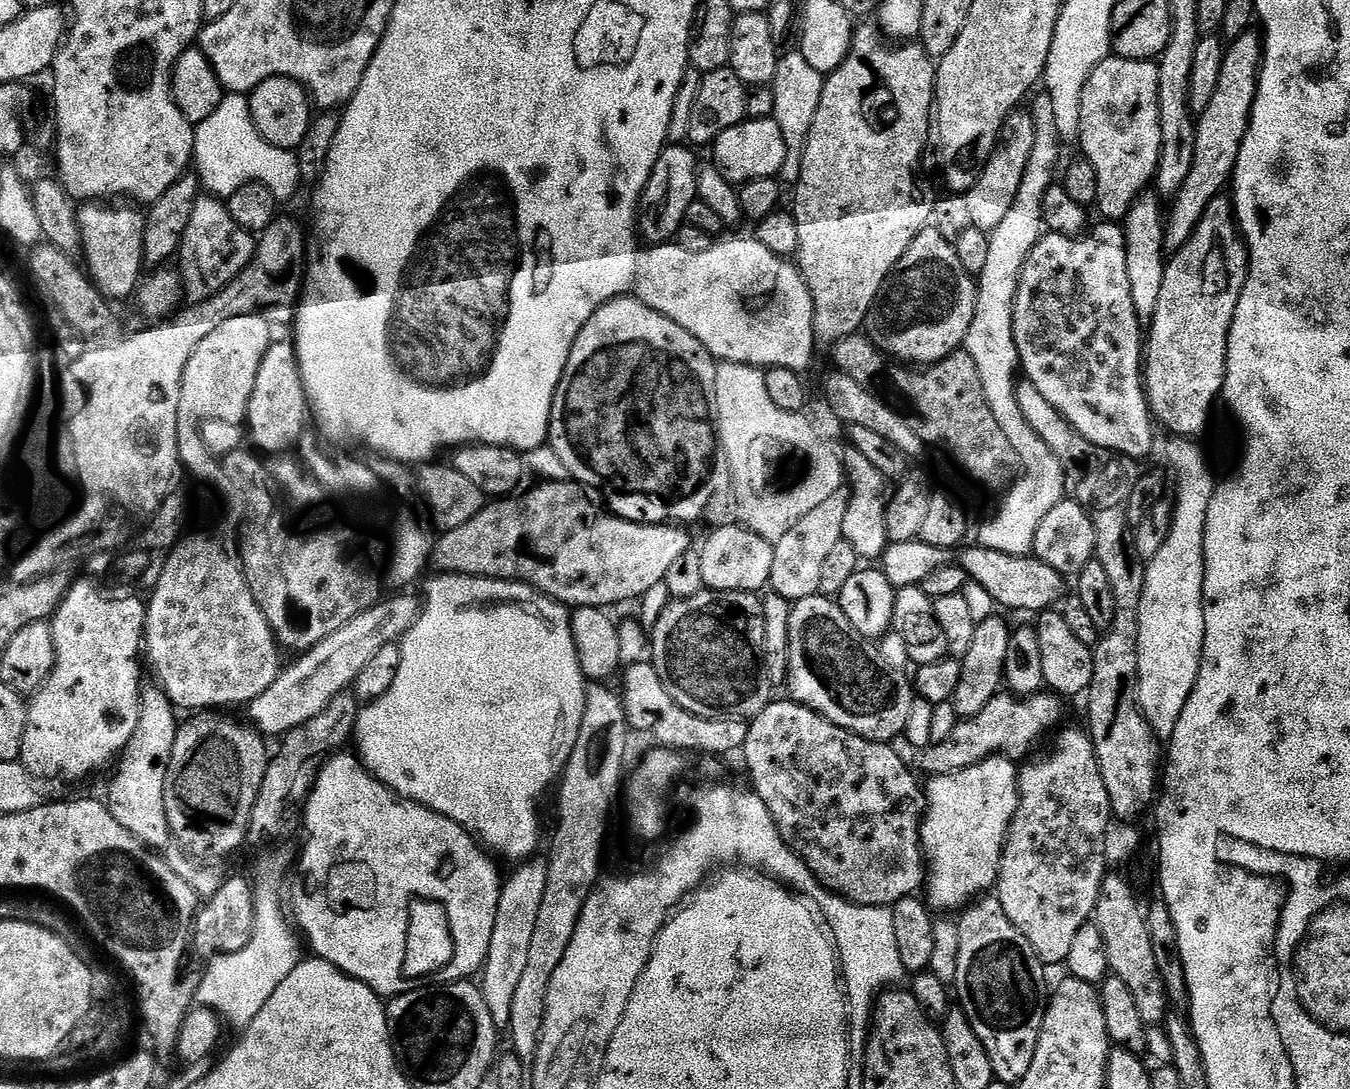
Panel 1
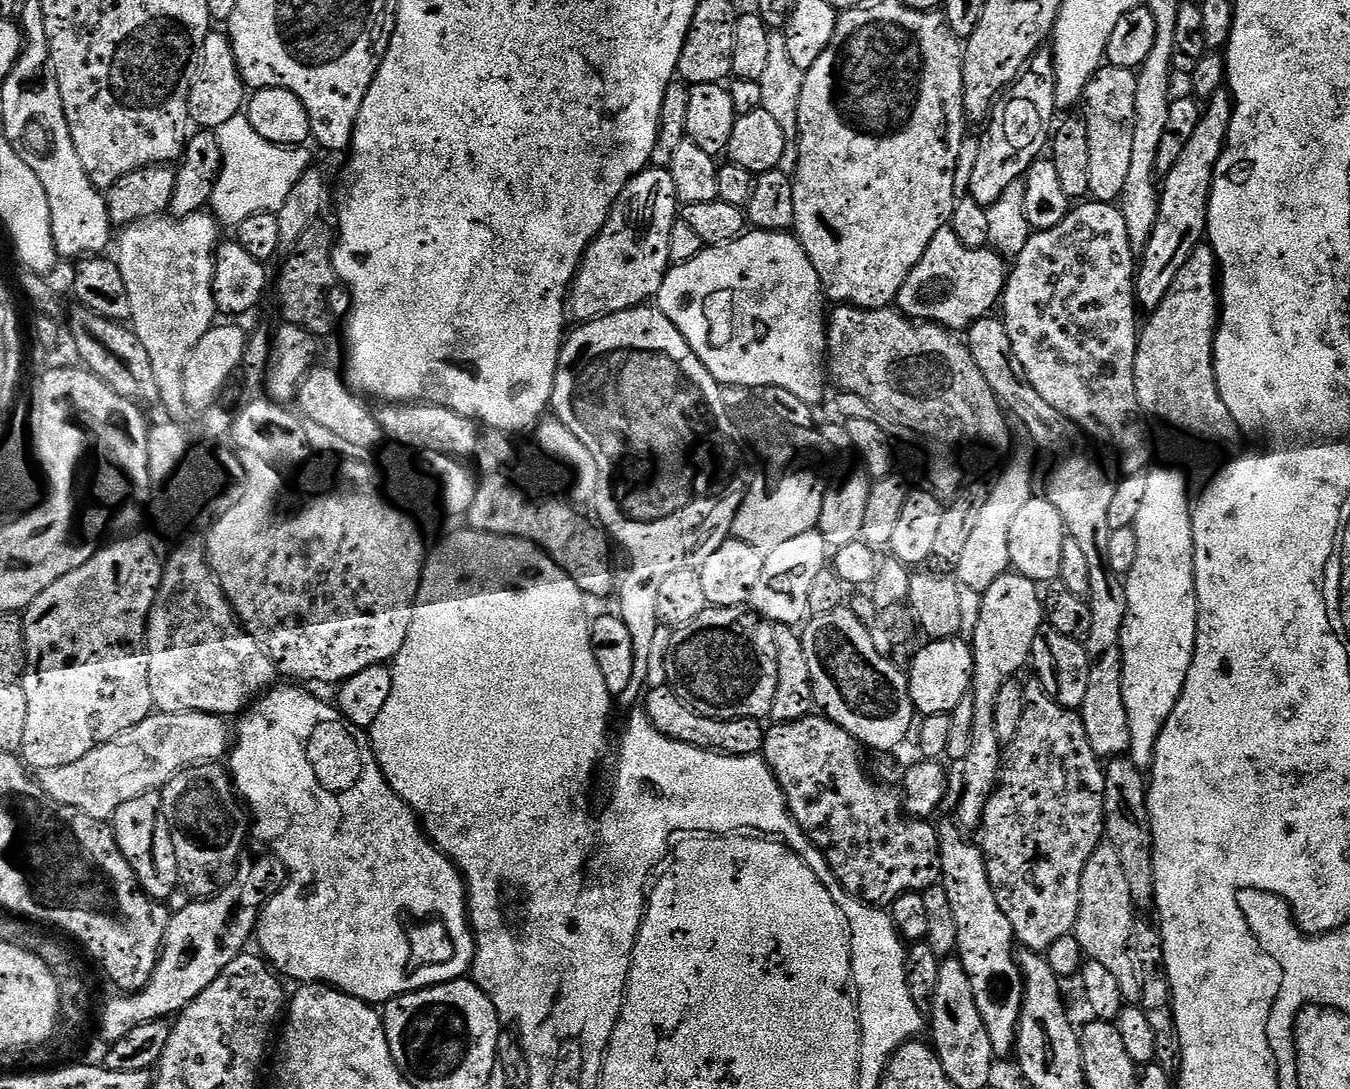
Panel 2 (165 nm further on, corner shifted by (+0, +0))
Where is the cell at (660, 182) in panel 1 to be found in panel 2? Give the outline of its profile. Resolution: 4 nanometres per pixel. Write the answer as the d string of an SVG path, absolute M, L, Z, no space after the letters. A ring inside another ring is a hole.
M649 166L624 187L618 194L616 205L604 224L604 229L592 241L580 258L580 266L572 280L568 308L570 316L576 322L597 320L610 314L618 314L622 310L639 308L647 305L651 298L659 297L660 288L664 284L664 274L670 267L670 230L678 219L678 201L674 190L674 178L667 167Z

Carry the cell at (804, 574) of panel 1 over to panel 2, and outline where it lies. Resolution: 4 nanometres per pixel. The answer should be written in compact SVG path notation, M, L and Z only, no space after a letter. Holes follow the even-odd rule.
M819 530L802 533L769 551L764 560L762 576L751 592L749 603L752 610L778 626L803 623L809 615L813 584L818 575L827 569L829 562L830 545Z

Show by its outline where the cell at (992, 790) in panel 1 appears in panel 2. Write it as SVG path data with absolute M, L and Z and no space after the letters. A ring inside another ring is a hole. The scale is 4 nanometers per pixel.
M1009 570L1003 576L1000 576L990 587L982 592L983 602L981 604L980 617L970 635L970 645L973 654L973 678L971 698L974 702L974 730L973 746L970 748L970 754L962 762L964 768L964 797L960 800L959 823L964 826L968 824L979 825L981 823L984 807L991 799L993 792L998 787L1000 773L1002 771L1002 745L998 738L998 730L994 726L994 710L998 706L998 693L1002 691L1002 686L1007 680L1013 679L1032 658L1032 647L1034 638L1045 627L1046 612L1044 616L1044 604L1040 601L1040 592L1037 581L1026 578Z

